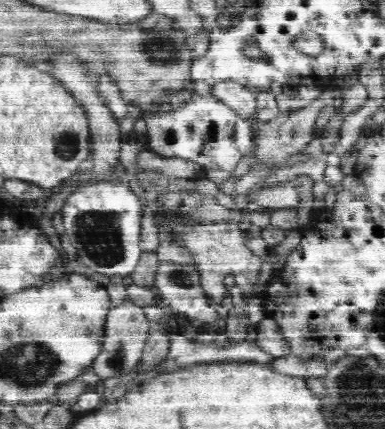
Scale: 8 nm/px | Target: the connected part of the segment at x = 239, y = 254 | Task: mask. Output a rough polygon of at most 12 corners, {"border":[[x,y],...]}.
{"border":[[239,222],[180,226],[211,303],[229,272],[257,276],[264,259]]}

